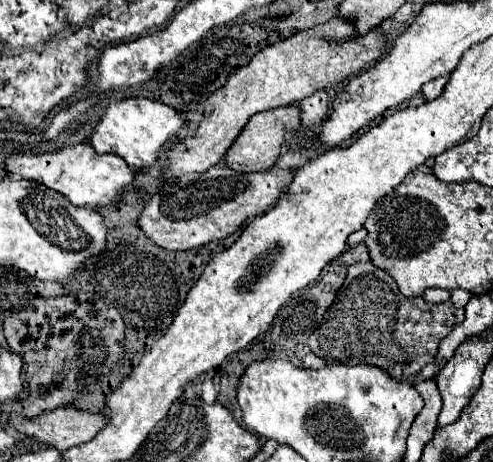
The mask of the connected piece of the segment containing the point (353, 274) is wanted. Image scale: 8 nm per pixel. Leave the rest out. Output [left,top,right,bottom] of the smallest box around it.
[309,261,463,379]

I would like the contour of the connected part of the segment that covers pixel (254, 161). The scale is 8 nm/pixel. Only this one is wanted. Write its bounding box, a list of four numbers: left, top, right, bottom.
[223,105,301,173]

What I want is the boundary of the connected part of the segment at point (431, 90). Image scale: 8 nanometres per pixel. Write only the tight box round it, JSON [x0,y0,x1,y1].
[423,75,449,101]

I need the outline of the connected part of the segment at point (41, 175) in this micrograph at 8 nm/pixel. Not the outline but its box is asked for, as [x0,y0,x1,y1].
[5,143,133,207]

